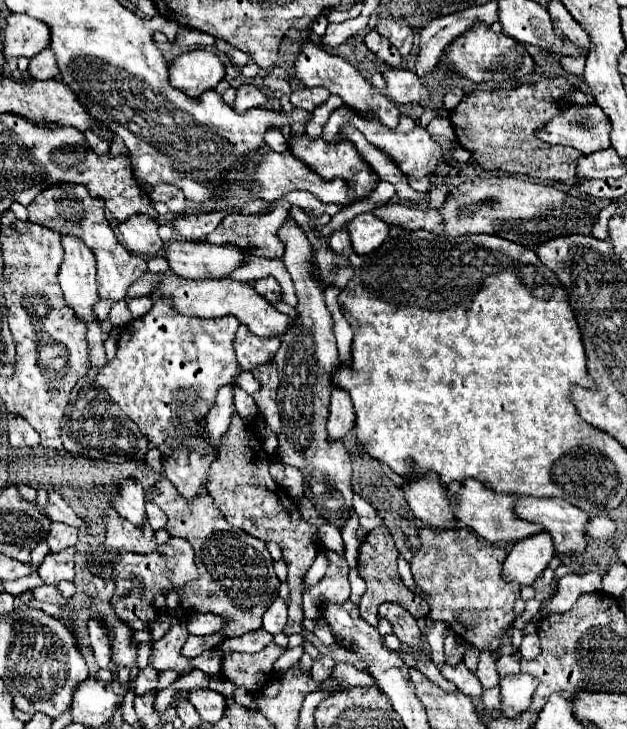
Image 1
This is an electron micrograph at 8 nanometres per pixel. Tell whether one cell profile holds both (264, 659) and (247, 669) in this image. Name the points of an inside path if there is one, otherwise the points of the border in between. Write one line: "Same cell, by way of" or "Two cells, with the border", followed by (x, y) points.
Same cell, by way of (256, 665)

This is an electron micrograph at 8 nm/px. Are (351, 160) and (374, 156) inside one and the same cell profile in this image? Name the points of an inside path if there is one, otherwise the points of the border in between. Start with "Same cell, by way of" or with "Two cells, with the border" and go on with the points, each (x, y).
Two cells, with the border (345, 139), (353, 143), (361, 157), (377, 173), (380, 181)

